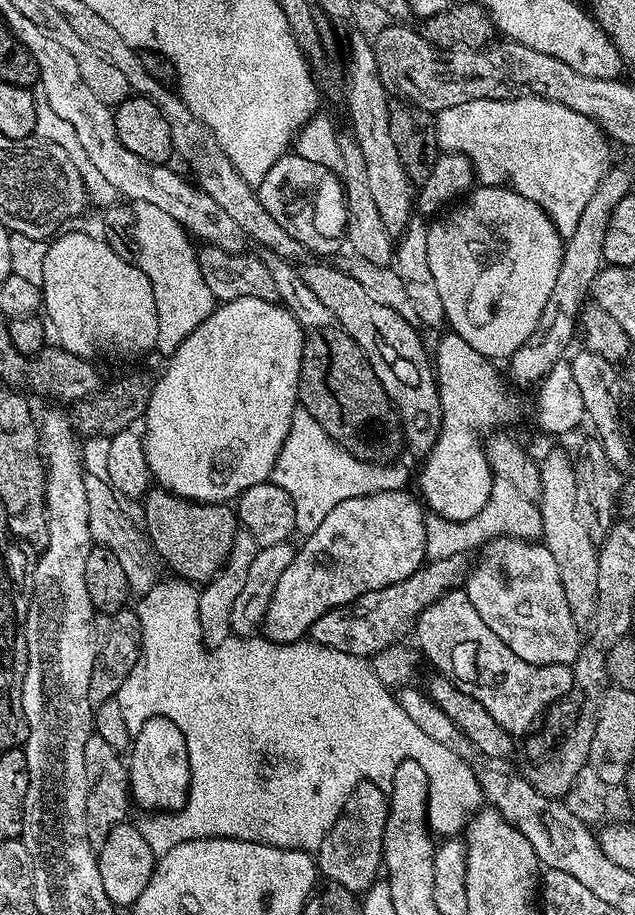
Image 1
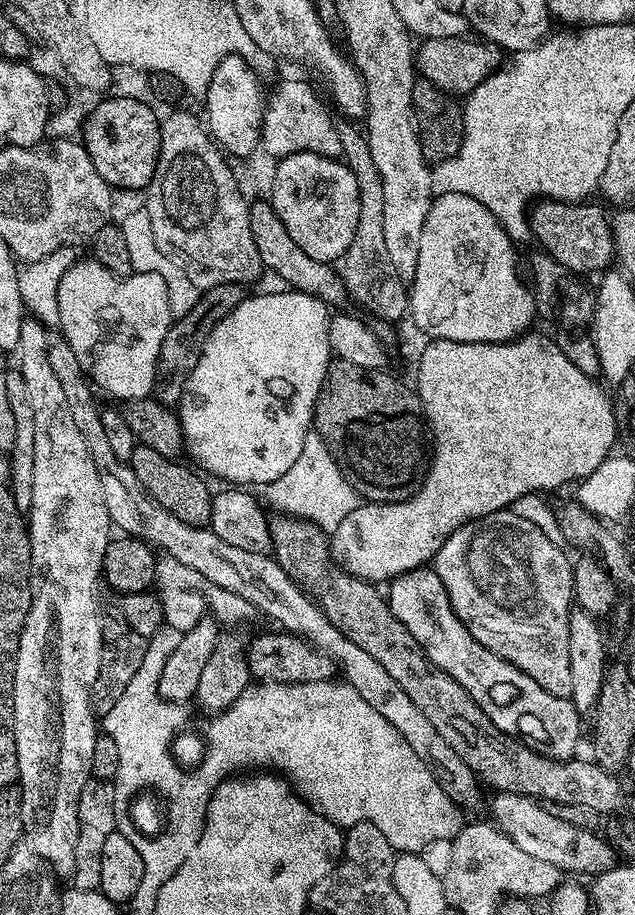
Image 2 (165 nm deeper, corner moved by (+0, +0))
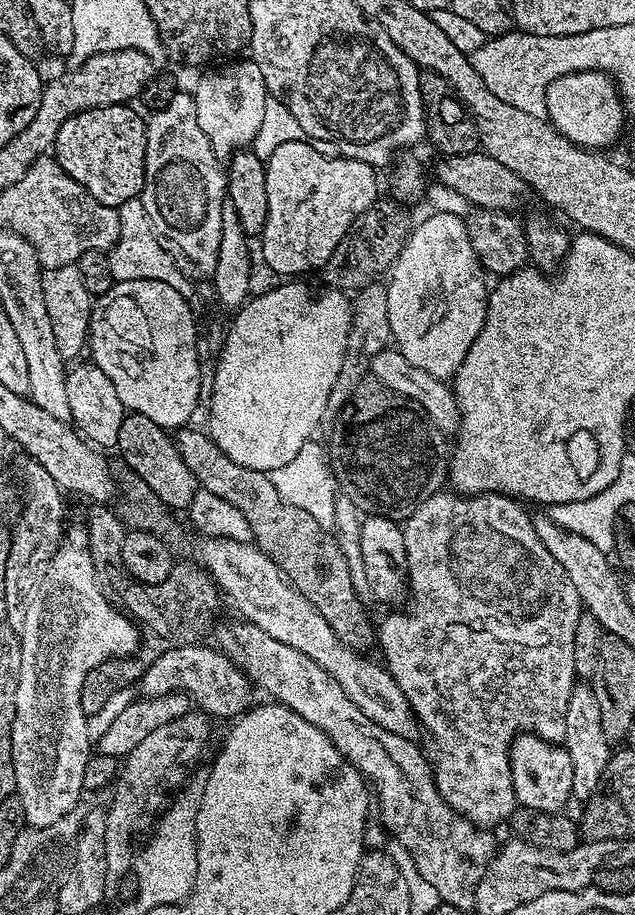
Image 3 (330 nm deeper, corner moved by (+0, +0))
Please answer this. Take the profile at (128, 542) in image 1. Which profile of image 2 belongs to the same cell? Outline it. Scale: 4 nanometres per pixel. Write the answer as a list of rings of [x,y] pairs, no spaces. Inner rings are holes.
[[[165,554],[156,561],[154,592],[160,598],[160,605],[164,611],[164,624],[181,634],[198,626],[198,622],[212,612],[216,612],[212,614],[221,625],[240,624],[247,618],[248,612],[250,613],[249,604],[241,596],[214,586],[202,574],[198,574],[198,570],[192,570],[190,566],[184,566],[182,562]]]

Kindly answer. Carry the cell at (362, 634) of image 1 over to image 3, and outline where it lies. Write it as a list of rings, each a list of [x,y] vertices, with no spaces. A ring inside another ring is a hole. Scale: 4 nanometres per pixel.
[[[197,642],[178,646],[172,650],[166,650],[160,658],[154,658],[154,662],[144,676],[138,681],[139,695],[147,698],[149,696],[170,696],[183,694],[199,711],[207,712],[209,717],[232,716],[239,717],[248,711],[253,685],[247,676],[215,647],[207,648],[207,643]]]

